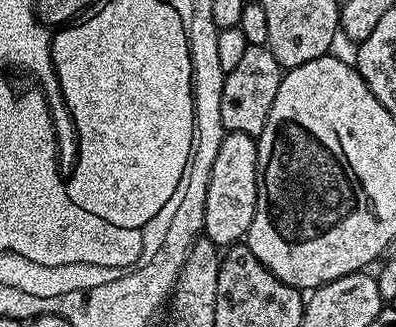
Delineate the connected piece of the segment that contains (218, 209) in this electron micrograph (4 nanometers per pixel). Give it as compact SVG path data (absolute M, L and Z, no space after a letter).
M227 132L220 142L220 151L216 154L216 162L212 162L212 178L208 182L208 202L204 210L202 230L205 239L225 250L239 242L245 241L246 232L252 226L252 218L256 214L258 201L258 142L248 134Z

